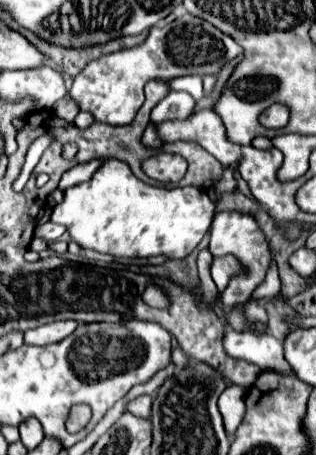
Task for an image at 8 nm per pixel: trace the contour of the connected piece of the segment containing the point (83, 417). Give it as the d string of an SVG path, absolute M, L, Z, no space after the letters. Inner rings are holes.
M76 405L72 407L72 433L82 431L90 421L90 407L84 405Z

